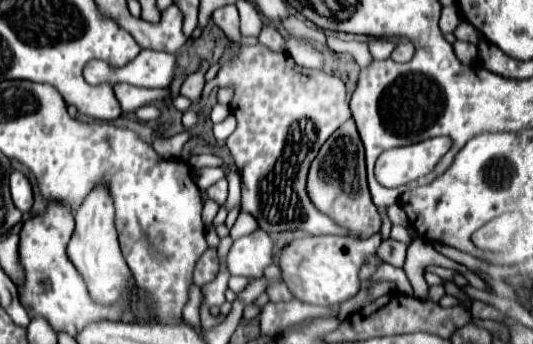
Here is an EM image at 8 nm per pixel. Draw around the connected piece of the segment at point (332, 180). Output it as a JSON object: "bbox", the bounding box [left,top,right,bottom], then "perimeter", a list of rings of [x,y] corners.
{"bbox":[308,120,382,238],"perimeter":[[[346,120],[322,146],[316,160],[310,166],[308,174],[308,194],[314,206],[334,218],[340,226],[348,228],[358,238],[368,238],[376,234],[382,226],[378,208],[374,206],[368,182],[366,182],[366,162],[364,162],[364,144],[356,130],[354,120]]]}

